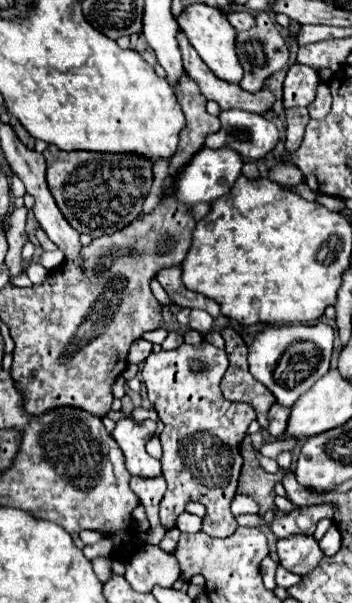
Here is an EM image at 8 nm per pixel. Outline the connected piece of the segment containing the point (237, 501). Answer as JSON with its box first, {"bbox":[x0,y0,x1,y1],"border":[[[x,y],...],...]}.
{"bbox":[232,495,258,515],"border":[[[236,495],[232,499],[232,515],[242,515],[242,513],[258,513],[258,505],[250,497]]]}

